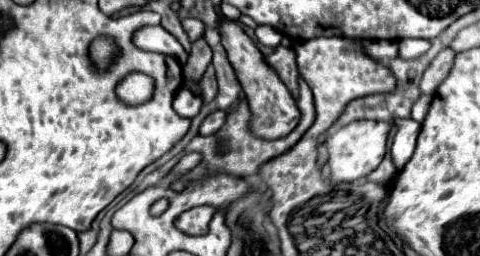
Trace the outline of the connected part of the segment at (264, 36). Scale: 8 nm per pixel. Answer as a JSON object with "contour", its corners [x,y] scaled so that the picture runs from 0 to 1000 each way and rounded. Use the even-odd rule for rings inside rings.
{"contour":[[[540,98],[531,113],[531,137],[535,137],[535,160],[556,176],[556,184],[577,184],[585,160],[585,129],[560,98]]]}

